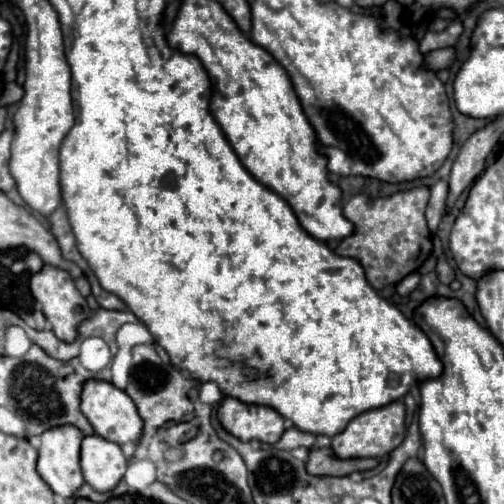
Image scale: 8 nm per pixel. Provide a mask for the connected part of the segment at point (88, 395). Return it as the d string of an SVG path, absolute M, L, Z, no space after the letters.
M96 378L86 380L82 384L80 400L82 400L80 402L82 414L88 418L94 432L100 434L102 438L122 446L126 442L136 442L142 436L142 418L138 416L134 400L130 400L130 396L124 390L116 388L114 384L106 382L106 380L96 380Z

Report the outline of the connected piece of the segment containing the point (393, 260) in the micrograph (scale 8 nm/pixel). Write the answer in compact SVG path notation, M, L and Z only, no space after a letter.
M414 188L410 192L398 192L396 196L376 200L370 200L364 194L352 196L344 204L344 216L354 224L354 232L340 240L336 254L356 258L376 290L398 284L404 276L416 272L432 254L432 236L424 218L428 196L428 188Z

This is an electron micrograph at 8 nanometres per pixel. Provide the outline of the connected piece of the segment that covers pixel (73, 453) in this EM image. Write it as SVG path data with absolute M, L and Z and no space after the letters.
M72 424L52 428L40 436L42 444L38 450L38 474L44 482L62 498L76 494L84 482L80 472L80 440L82 432Z

